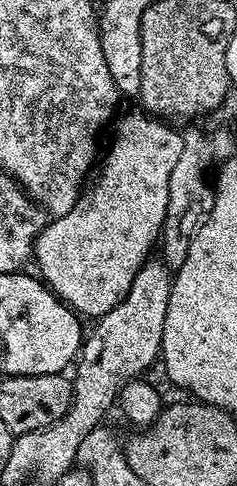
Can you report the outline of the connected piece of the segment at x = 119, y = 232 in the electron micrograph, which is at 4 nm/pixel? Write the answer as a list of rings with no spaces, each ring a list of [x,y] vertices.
[[[146,113],[138,114],[127,115],[114,124],[115,136],[111,139],[111,148],[107,156],[106,151],[102,156],[89,186],[80,194],[69,213],[54,216],[35,238],[33,259],[36,264],[39,262],[38,274],[42,282],[83,317],[104,315],[118,305],[129,293],[133,277],[137,277],[152,254],[151,246],[154,243],[156,246],[163,233],[166,209],[170,203],[169,181],[173,165],[181,154],[182,134],[178,130],[175,132],[170,122]]]

